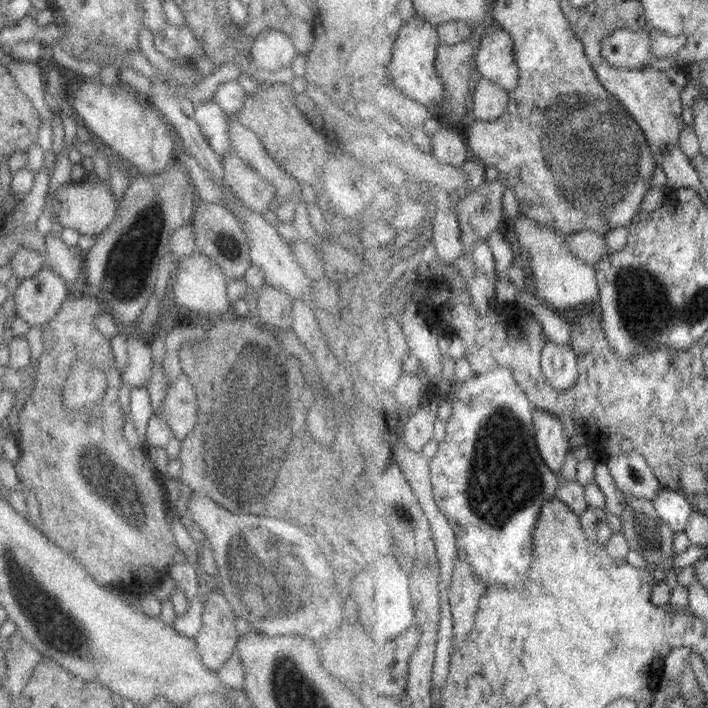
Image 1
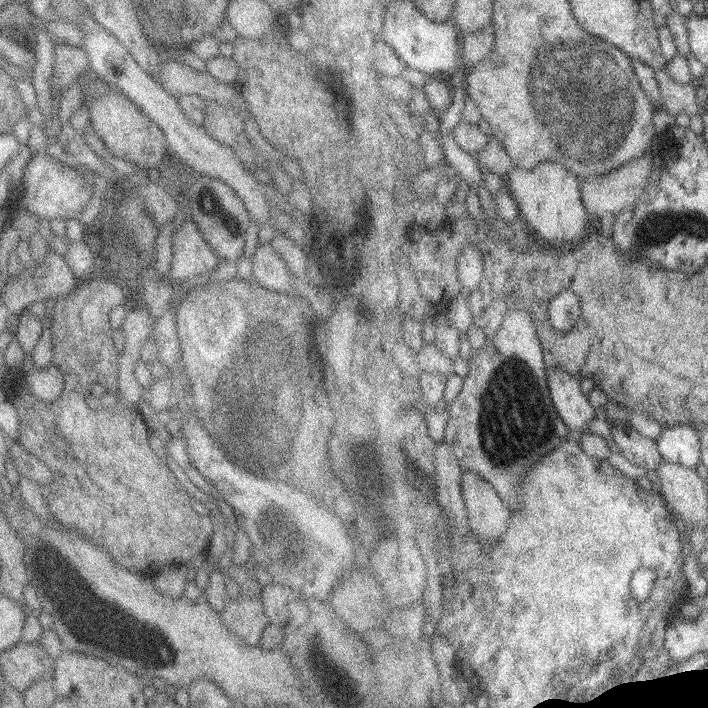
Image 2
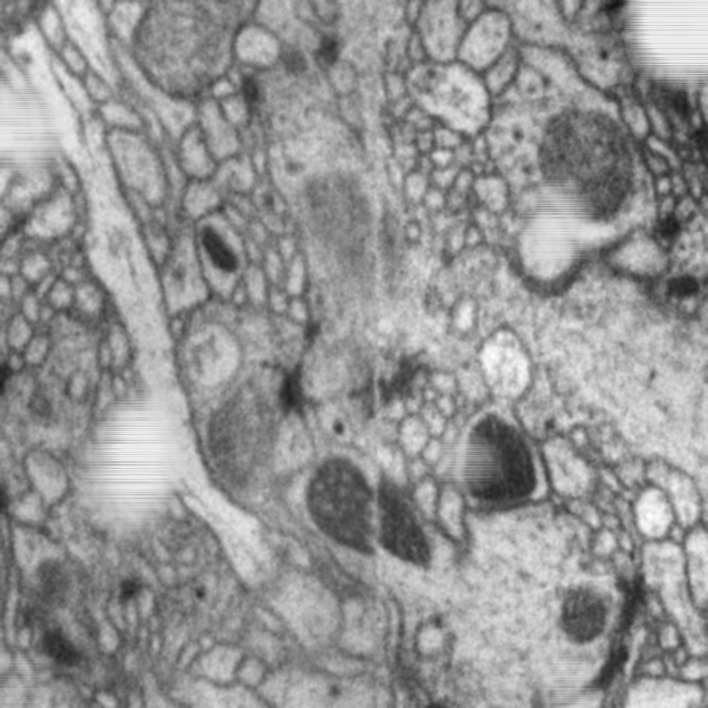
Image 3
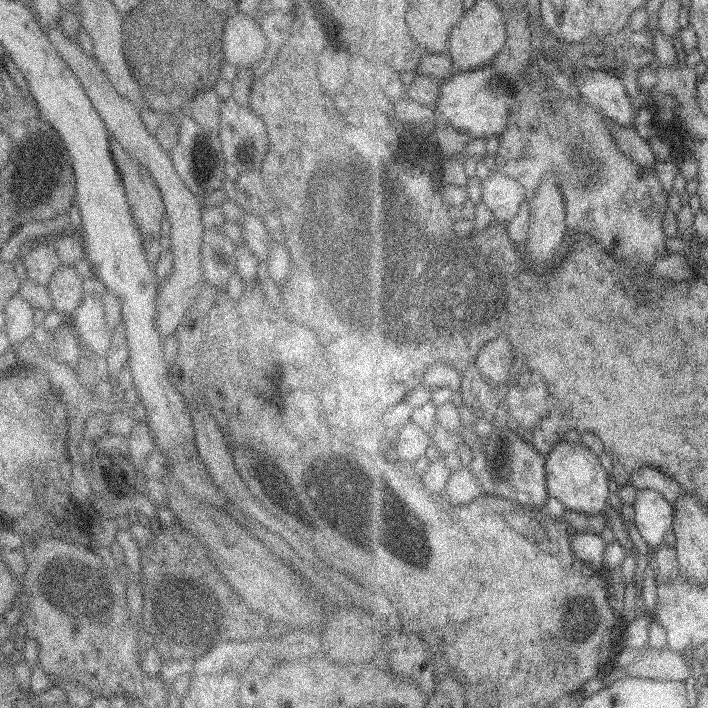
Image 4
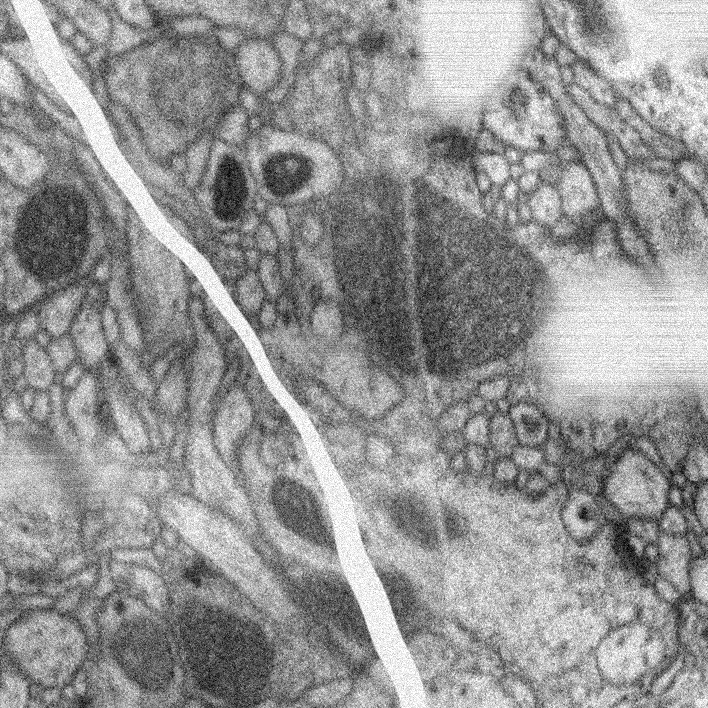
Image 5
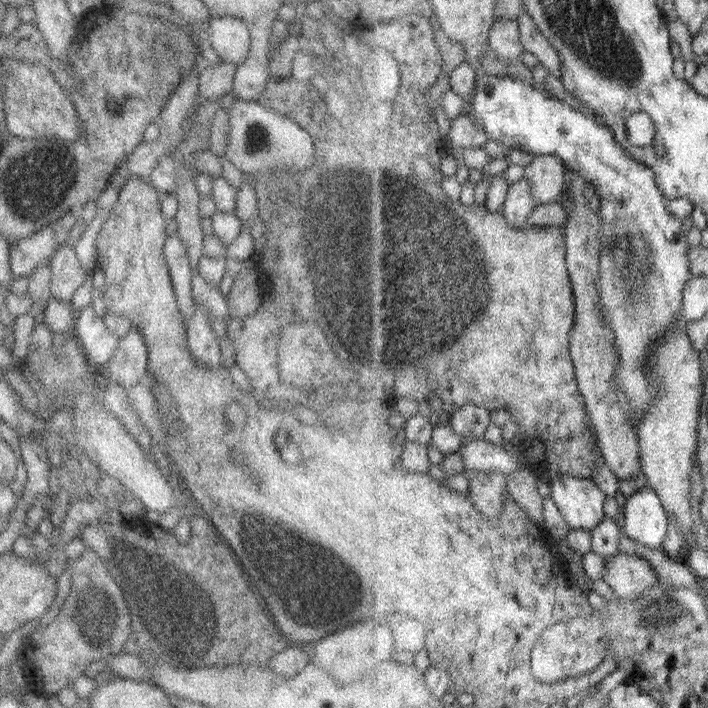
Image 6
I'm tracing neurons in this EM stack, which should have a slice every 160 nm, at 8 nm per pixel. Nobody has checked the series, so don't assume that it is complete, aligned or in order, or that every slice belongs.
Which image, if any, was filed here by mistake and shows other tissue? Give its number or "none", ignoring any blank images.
none

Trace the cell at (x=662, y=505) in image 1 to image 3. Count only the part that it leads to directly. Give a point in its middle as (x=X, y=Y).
(x=654, y=514)

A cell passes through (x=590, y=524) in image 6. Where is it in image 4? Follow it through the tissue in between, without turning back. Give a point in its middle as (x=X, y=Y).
(x=575, y=475)

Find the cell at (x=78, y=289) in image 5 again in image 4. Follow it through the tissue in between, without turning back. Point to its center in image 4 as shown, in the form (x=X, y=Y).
(x=42, y=261)

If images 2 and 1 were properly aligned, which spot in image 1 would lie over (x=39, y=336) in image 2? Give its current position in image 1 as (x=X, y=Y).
(x=31, y=353)

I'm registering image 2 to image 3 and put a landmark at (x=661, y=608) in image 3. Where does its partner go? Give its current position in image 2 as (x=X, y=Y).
(x=686, y=544)

